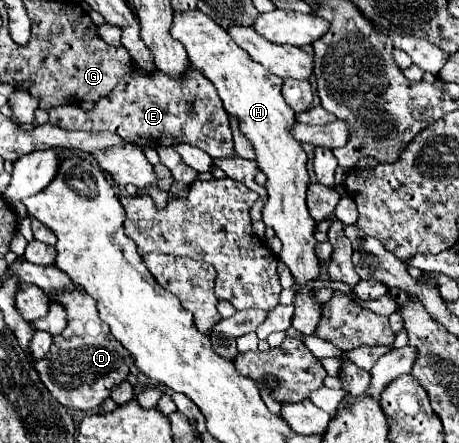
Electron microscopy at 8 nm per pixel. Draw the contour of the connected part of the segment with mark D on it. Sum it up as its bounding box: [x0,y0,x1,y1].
[34,286,132,410]

